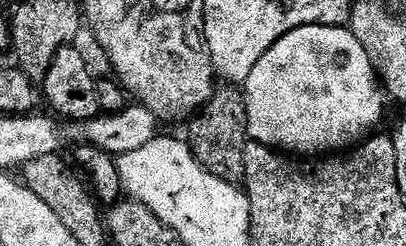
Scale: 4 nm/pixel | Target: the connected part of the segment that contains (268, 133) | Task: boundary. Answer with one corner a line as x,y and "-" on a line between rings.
304,25
300,29
292,29
292,33
280,37
280,41
276,41
276,45
272,45
272,49
268,49
268,53
264,53
264,57
260,57
260,61
256,61
256,69
252,69
252,73
246,79
244,84
246,130
253,142
262,143
265,147
273,147
279,152
289,153
294,157
326,157
331,153
342,153
361,144
377,128
374,126
382,119
382,99
384,100
384,88
378,75
374,72
372,61
368,61
368,53
364,53
364,45
360,45
360,41
356,41
349,26

